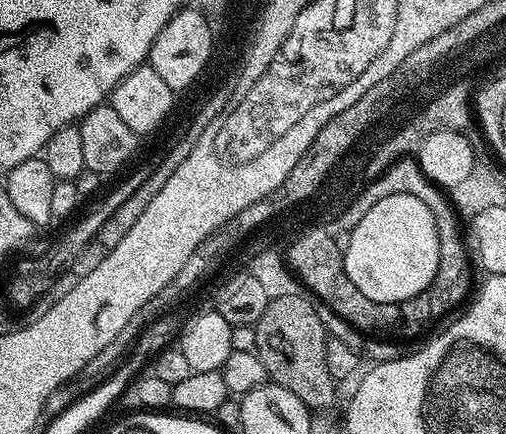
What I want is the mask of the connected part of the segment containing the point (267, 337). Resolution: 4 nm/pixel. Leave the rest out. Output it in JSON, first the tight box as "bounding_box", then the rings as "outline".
{"bounding_box":[254,293,338,411],"outline":[[[282,293],[269,298],[262,319],[254,326],[256,352],[260,354],[269,378],[275,384],[286,387],[286,391],[294,391],[294,395],[298,395],[309,410],[328,411],[336,401],[338,385],[337,378],[330,375],[330,367],[326,363],[330,334],[320,321],[315,302],[306,297],[298,293]]]}

